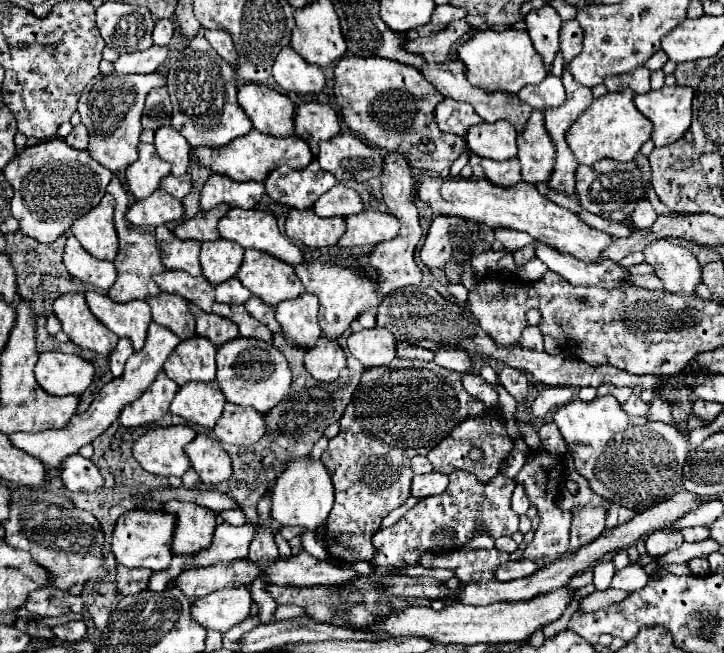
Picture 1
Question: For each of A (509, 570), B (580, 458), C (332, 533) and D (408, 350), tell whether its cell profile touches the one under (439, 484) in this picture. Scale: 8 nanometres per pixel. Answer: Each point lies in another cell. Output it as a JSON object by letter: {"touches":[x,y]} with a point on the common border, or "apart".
{"A":"apart","B":"apart","C":{"touches":[410,485]},"D":"apart"}

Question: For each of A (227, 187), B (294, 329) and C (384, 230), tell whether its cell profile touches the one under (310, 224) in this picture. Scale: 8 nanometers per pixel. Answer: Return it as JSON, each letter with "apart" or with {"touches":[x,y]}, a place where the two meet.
{"A":"apart","B":"apart","C":{"touches":[343,232]}}

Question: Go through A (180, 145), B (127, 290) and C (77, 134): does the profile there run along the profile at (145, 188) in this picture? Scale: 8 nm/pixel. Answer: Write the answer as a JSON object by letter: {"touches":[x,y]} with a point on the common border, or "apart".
{"A":{"touches":[161,158]},"B":{"touches":[126,188]},"C":"apart"}

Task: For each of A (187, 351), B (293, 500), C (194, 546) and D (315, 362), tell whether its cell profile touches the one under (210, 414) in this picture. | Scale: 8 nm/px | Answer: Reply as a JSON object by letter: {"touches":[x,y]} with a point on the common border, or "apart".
{"A":{"touches":[196,382]},"B":"apart","C":"apart","D":"apart"}

